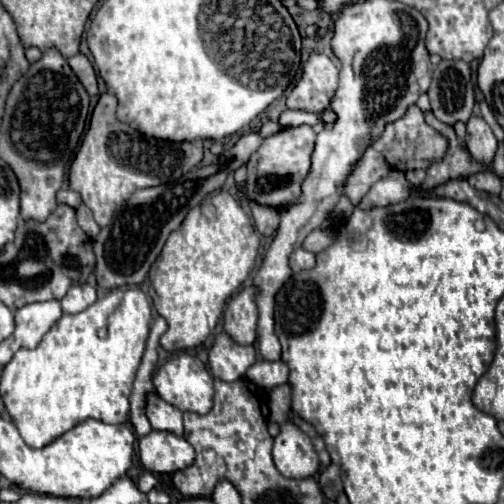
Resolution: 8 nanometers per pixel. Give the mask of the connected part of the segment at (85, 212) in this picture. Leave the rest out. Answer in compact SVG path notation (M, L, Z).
M80 204L80 206L76 208L76 214L78 214L78 224L80 224L80 228L82 228L90 238L94 238L94 236L100 232L100 226L94 222L90 208L84 206L84 204Z

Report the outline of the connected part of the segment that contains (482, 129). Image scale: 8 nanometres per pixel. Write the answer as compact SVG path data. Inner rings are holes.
M472 114L472 120L468 120L466 128L468 128L466 146L472 154L472 158L492 166L492 160L494 160L494 154L496 154L496 148L498 148L498 140L492 134L490 126L480 116Z

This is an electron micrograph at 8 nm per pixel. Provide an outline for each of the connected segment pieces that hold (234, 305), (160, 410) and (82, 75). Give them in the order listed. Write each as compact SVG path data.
M244 288L226 304L224 330L238 344L254 344L256 322L258 322L258 308L254 302L254 288Z
M150 394L146 400L146 416L154 430L172 432L176 436L182 436L182 412L174 408L172 404L164 402L158 394Z
M76 54L68 60L68 64L74 70L74 74L78 76L78 80L82 82L82 86L86 88L86 92L90 96L96 96L98 94L98 84L96 84L96 74L94 74L94 68L92 68L90 60L84 54Z

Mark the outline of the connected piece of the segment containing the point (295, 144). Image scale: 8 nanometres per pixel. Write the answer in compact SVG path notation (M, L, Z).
M310 126L298 128L284 128L278 134L264 140L258 152L252 154L248 166L248 180L246 180L246 194L260 204L270 206L288 206L296 202L300 196L300 186L310 170L310 154L314 150L316 134Z

